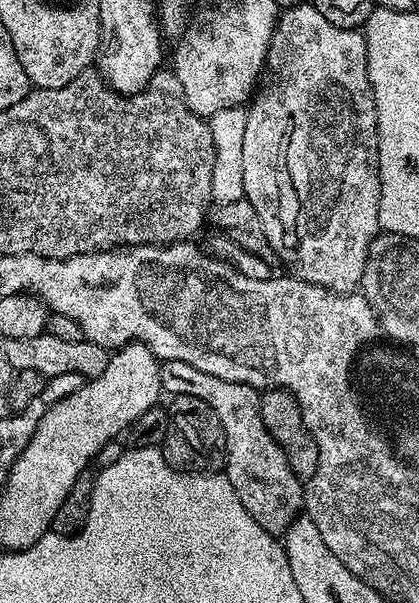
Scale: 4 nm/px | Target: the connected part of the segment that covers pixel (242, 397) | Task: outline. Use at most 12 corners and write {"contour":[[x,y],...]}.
{"contour":[[161,362],[166,395],[219,416],[223,473],[267,533],[302,513],[305,486],[267,432],[254,386]]}

